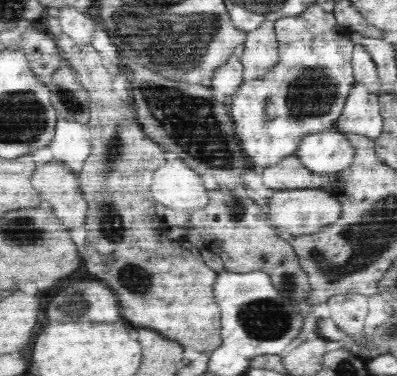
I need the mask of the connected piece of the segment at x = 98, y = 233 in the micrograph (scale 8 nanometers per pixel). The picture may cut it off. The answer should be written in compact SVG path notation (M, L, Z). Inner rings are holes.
M64 32L56 38L56 43L61 58L70 61L70 67L76 71L91 107L87 126L94 135L94 143L90 143L92 149L83 171L77 173L79 187L88 201L86 267L92 275L118 291L122 317L138 327L150 327L176 340L183 348L192 347L194 351L209 354L222 343L221 310L213 293L218 272L204 262L201 250L193 243L187 239L172 241L162 233L164 223L158 219L156 203L150 195L153 181L150 173L164 163L164 149L154 141L140 141L140 125L134 125L134 129L122 127L122 123L132 119L126 117L125 103L116 102L118 95L110 83L106 83L110 68L92 44L76 44ZM134 171L136 177L128 177Z

